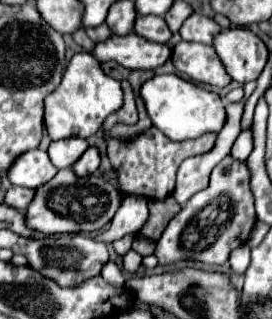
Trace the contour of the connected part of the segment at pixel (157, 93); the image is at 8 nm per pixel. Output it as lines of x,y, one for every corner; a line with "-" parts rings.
174,73
154,75
152,79
148,79
140,89
140,97
144,101
152,125
158,127
172,141
198,139
208,131
220,131
226,121
224,103
218,93
206,91
190,81
184,81

